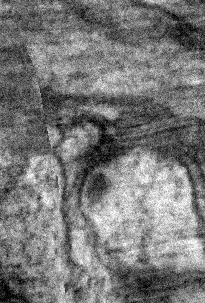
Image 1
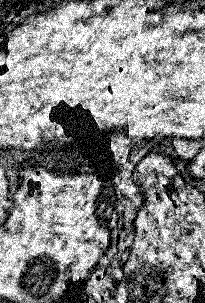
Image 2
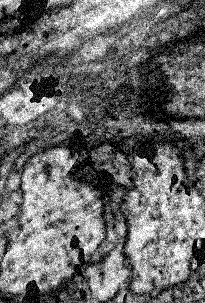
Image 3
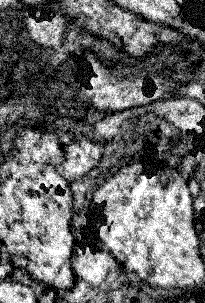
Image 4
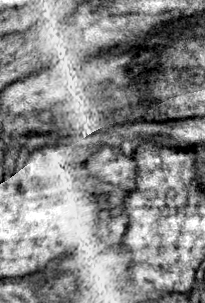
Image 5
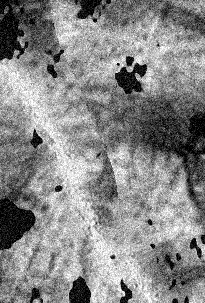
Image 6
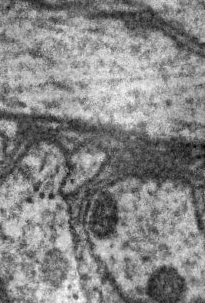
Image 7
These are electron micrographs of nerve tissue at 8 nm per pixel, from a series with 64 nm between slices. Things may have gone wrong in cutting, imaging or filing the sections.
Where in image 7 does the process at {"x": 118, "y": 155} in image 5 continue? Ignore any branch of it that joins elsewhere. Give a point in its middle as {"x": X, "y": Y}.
{"x": 85, "y": 164}

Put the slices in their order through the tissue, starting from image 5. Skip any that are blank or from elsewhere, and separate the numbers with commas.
5, 3, 4, 1, 6, 7, 2

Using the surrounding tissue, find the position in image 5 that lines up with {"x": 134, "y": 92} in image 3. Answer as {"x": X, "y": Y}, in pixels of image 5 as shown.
{"x": 169, "y": 83}

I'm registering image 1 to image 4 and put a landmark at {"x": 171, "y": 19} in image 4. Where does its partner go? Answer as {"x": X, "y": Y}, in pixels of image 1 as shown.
{"x": 173, "y": 5}

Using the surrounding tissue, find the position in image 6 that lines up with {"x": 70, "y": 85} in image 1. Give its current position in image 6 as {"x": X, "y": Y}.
{"x": 69, "y": 113}

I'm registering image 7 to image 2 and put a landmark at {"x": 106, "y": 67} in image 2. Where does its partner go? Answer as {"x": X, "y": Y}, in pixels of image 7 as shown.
{"x": 101, "y": 77}

